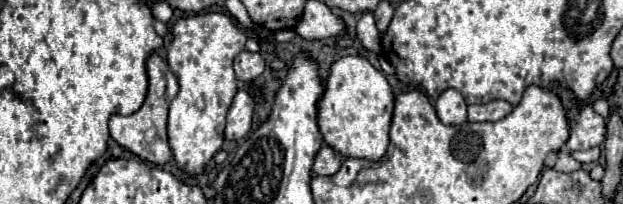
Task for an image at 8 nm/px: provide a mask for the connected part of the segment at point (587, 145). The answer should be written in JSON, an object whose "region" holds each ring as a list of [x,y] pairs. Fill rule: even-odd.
{"region":[[[584,105],[584,109],[580,111],[578,125],[572,127],[572,137],[568,139],[568,149],[570,151],[586,151],[592,149],[596,145],[604,143],[606,137],[606,119],[600,117],[592,105]]]}

